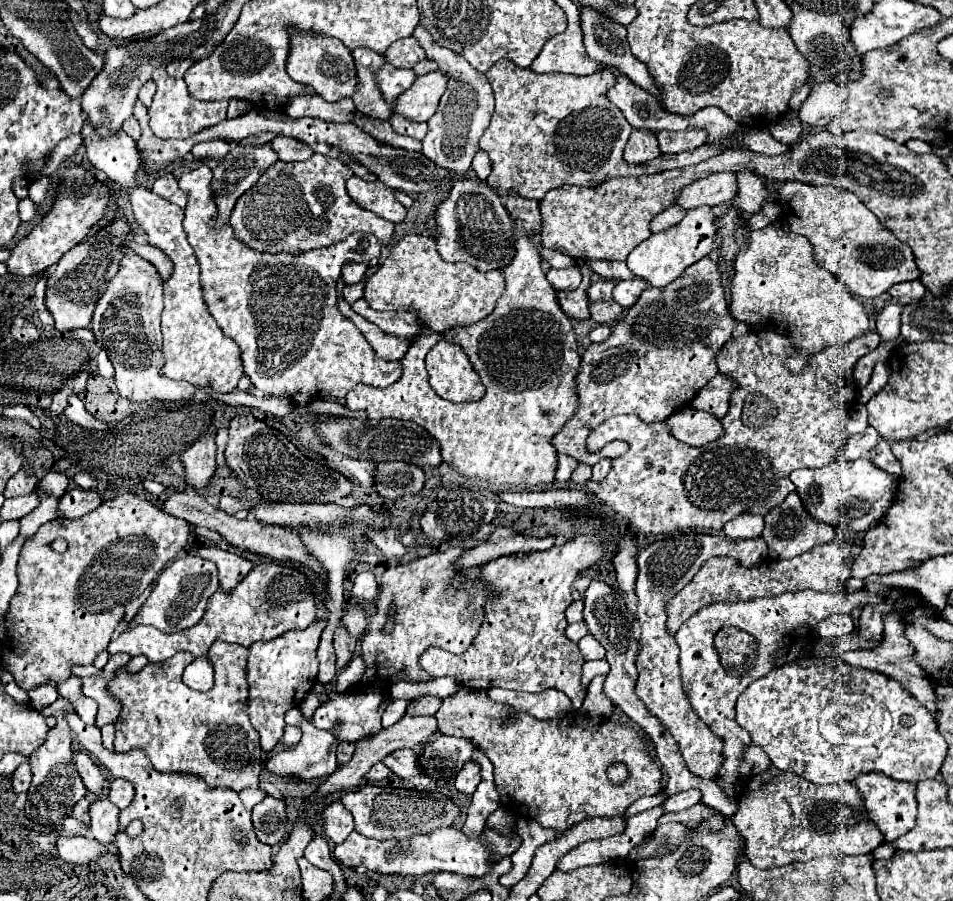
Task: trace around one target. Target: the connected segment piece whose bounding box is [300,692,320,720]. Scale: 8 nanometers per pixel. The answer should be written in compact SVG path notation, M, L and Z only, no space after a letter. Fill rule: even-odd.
M310 692L308 696L306 696L306 700L300 704L300 712L306 712L306 720L312 720L312 714L314 714L314 710L320 706L320 700L318 700L318 696L314 694L314 692Z

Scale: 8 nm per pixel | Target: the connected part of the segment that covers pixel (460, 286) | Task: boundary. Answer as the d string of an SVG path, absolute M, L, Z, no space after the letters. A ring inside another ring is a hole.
M408 234L397 241L380 270L368 278L364 300L374 310L406 310L416 314L418 324L432 332L444 332L452 326L474 324L486 318L504 292L504 276L500 270L480 272L464 262L444 262L433 238Z

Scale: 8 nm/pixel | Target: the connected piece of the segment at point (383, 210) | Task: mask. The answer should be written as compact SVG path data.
M352 176L352 180L346 182L346 190L350 198L356 200L356 204L360 204L360 208L366 208L386 220L404 222L406 208L396 200L394 190L388 188L384 182L366 182L358 176Z

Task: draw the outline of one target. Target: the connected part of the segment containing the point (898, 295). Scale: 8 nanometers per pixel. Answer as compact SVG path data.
M914 280L914 282L900 282L900 284L892 286L888 290L888 294L894 300L898 300L900 304L906 304L906 302L918 302L918 300L922 300L928 294L928 290L924 286L920 286L920 280Z

